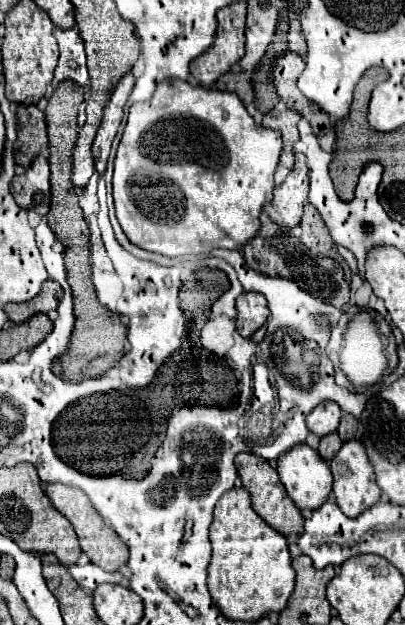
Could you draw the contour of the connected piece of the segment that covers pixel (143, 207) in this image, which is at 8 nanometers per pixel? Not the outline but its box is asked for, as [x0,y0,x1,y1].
[113,81,281,257]

